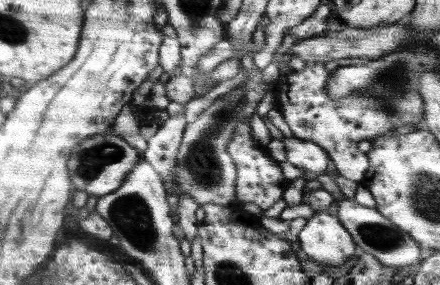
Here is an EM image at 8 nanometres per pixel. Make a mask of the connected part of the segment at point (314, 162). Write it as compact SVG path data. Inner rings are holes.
M297 137L284 138L287 161L292 165L310 170L315 174L323 174L329 164L330 156L318 144Z

